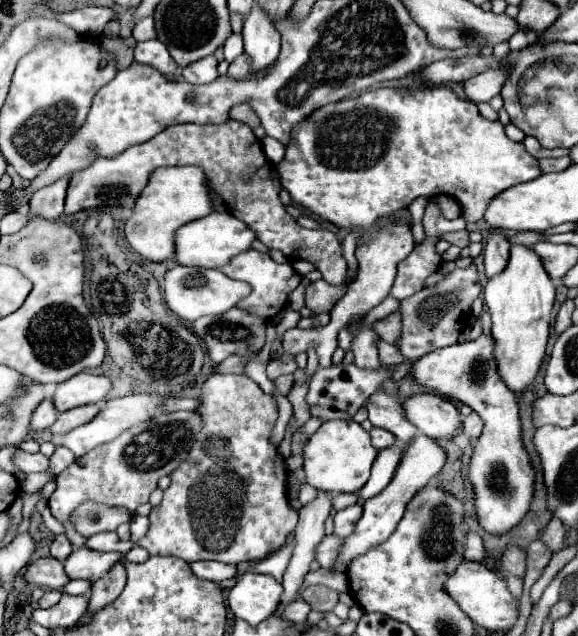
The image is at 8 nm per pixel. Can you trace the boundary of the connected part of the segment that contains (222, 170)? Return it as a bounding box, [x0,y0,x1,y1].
[64,120,346,286]

